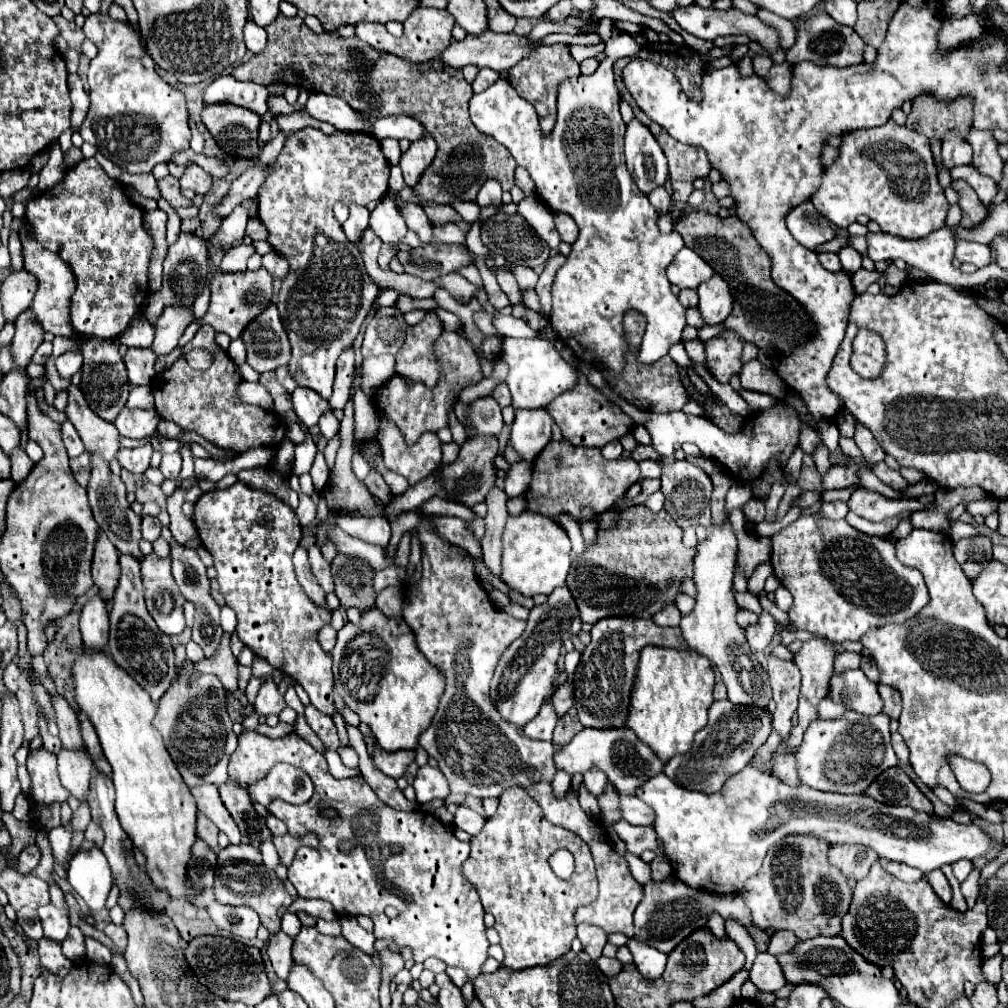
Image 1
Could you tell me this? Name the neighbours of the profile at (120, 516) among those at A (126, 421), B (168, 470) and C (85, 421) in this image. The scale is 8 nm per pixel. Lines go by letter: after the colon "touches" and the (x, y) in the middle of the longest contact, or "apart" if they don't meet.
A: apart
B: apart
C: touches (100, 457)

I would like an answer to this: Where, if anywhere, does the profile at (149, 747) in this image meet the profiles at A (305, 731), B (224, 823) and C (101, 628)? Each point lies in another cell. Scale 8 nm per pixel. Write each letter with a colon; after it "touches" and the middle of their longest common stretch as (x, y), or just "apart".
A: apart
B: touches (195, 799)
C: touches (95, 651)

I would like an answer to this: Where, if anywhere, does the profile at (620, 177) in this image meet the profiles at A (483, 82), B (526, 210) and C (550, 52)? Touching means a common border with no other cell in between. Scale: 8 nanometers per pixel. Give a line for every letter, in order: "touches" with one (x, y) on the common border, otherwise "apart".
A: touches (487, 88)
B: touches (542, 201)
C: touches (535, 108)

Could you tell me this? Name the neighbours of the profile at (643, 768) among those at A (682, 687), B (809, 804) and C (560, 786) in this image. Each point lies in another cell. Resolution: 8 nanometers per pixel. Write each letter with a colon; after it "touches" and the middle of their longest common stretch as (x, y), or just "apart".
A: touches (645, 743)
B: touches (646, 781)
C: touches (565, 771)

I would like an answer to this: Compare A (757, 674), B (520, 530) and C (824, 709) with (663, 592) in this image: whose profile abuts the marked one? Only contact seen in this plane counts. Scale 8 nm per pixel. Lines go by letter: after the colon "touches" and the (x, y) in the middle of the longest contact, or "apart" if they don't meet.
A: touches (693, 563)
B: touches (569, 570)
C: apart

